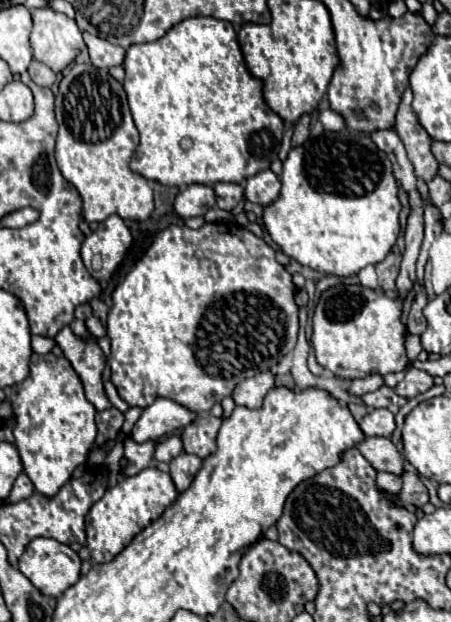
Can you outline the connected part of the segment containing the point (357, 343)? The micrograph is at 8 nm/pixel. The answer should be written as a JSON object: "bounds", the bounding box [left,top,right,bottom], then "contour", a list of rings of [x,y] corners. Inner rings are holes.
{"bounds":[312,285,408,379],"contour":[[[336,285],[320,295],[318,305],[314,309],[312,325],[314,325],[312,347],[316,351],[318,363],[342,379],[360,379],[374,373],[388,375],[394,371],[402,371],[408,365],[408,357],[404,349],[404,339],[406,339],[408,329],[402,323],[400,297],[392,299],[380,289],[366,289],[362,285]]]}

